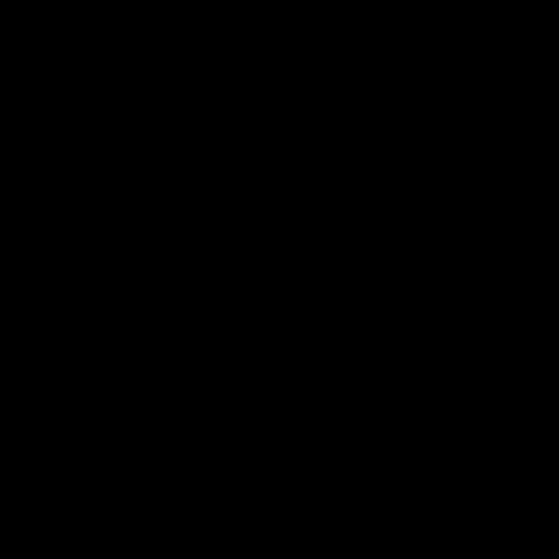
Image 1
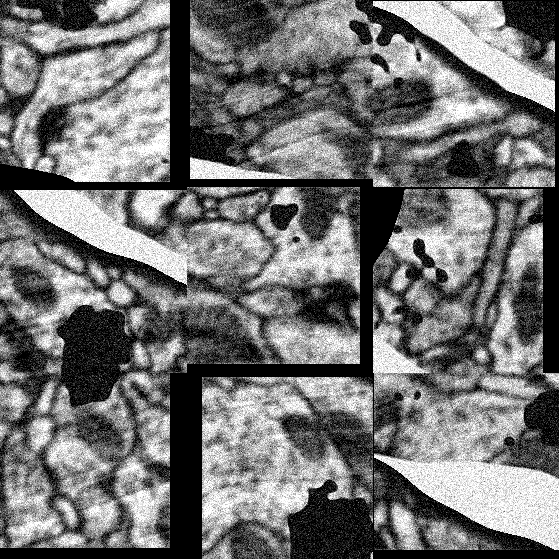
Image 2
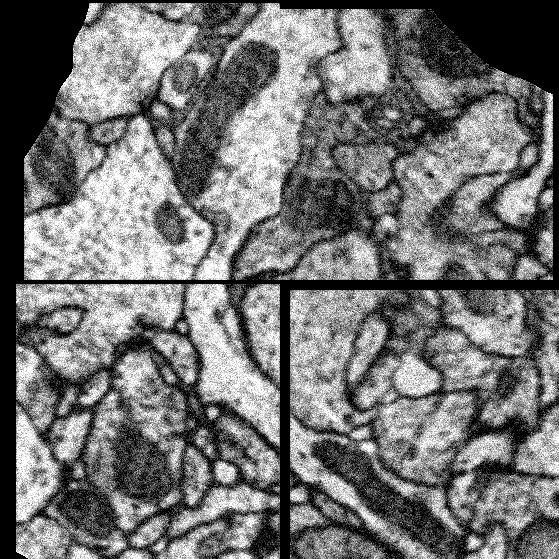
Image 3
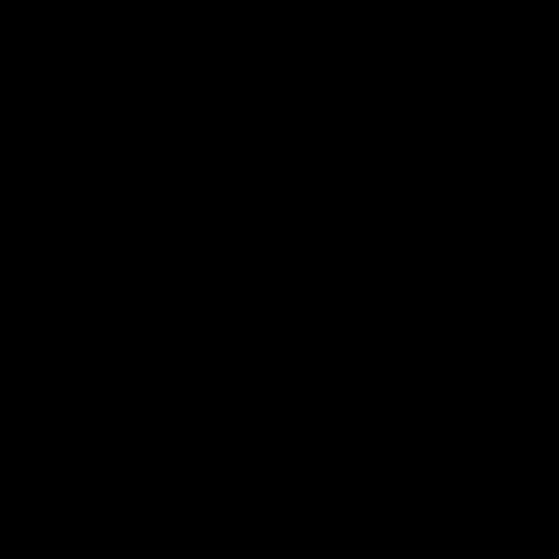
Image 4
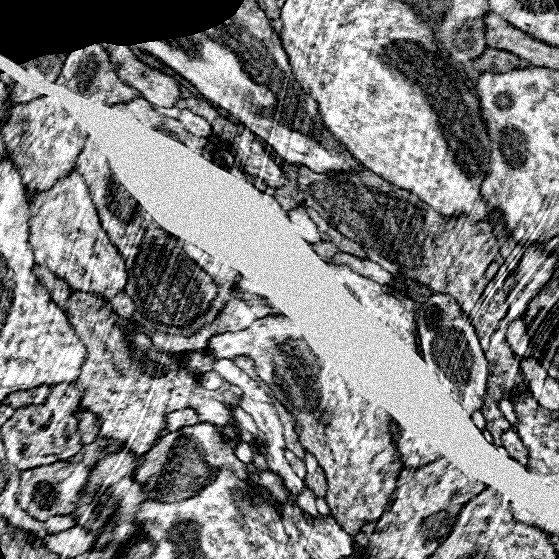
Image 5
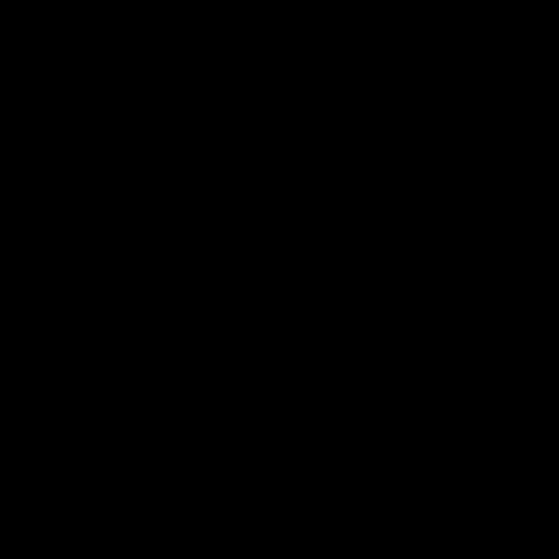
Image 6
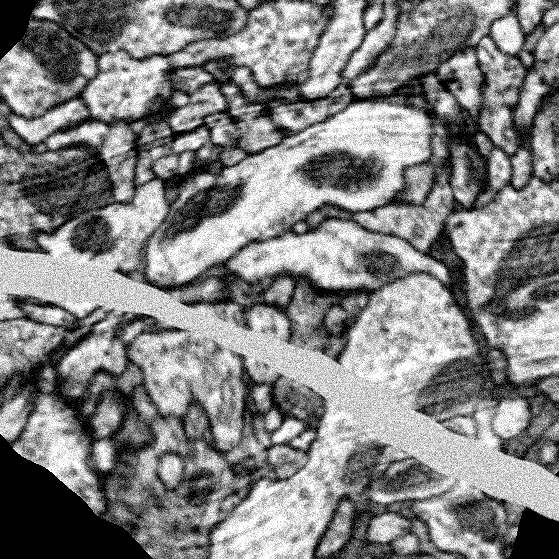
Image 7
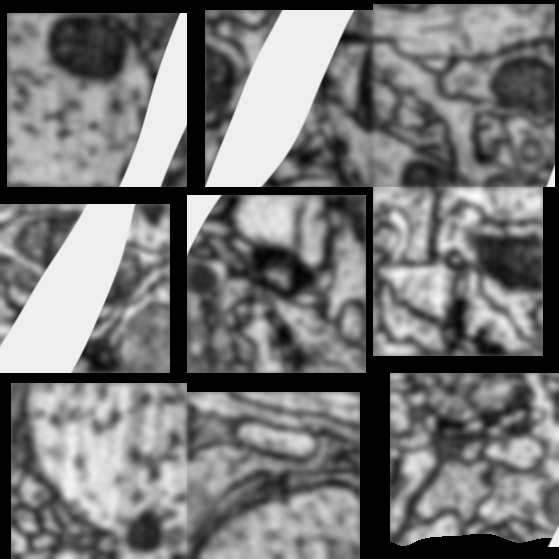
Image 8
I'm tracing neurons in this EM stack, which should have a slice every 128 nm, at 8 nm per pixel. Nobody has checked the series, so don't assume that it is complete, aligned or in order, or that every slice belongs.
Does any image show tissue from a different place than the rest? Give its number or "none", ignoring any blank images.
8

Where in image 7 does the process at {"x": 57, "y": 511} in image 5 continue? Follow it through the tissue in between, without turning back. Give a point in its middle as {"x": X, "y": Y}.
{"x": 39, "y": 63}

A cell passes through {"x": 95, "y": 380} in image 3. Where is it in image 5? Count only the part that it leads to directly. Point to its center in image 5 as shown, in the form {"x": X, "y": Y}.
{"x": 517, "y": 338}

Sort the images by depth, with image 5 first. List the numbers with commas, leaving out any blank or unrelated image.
5, 2, 3, 7

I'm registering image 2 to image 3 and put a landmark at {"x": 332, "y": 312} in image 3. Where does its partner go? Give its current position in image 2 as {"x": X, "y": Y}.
{"x": 479, "y": 414}

